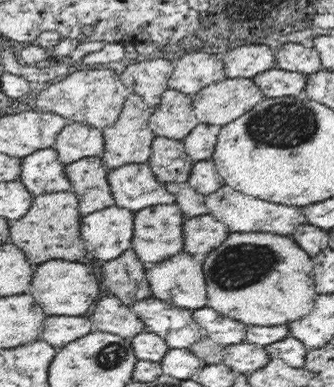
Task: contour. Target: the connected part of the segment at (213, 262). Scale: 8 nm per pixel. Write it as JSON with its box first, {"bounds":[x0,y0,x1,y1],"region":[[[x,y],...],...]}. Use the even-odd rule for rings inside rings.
{"bounds":[205,232,316,326],"region":[[[234,232],[215,248],[205,264],[207,307],[219,314],[246,325],[279,326],[288,325],[293,320],[307,316],[314,307],[316,292],[314,288],[314,264],[312,256],[302,250],[291,236],[276,235],[271,232]]]}

